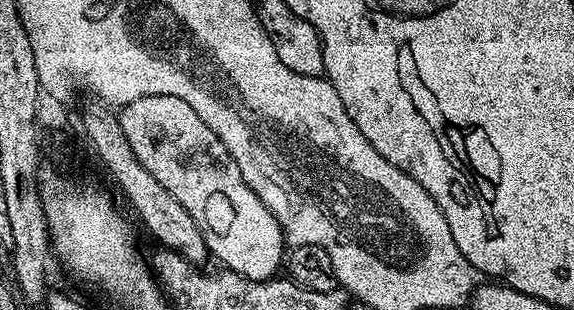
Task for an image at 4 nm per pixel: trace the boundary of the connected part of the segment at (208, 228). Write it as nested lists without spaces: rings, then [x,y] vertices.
[[[144,96],[121,107],[120,117],[136,160],[188,208],[188,216],[202,230],[207,251],[215,254],[225,269],[259,280],[273,278],[283,269],[282,225],[240,176],[236,160],[220,144],[216,132],[188,103],[180,96]]]

